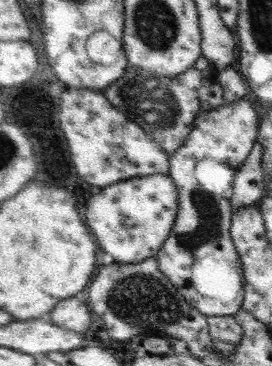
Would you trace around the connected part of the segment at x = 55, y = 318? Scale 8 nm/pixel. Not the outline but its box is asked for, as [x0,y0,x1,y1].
[47,297,89,335]

